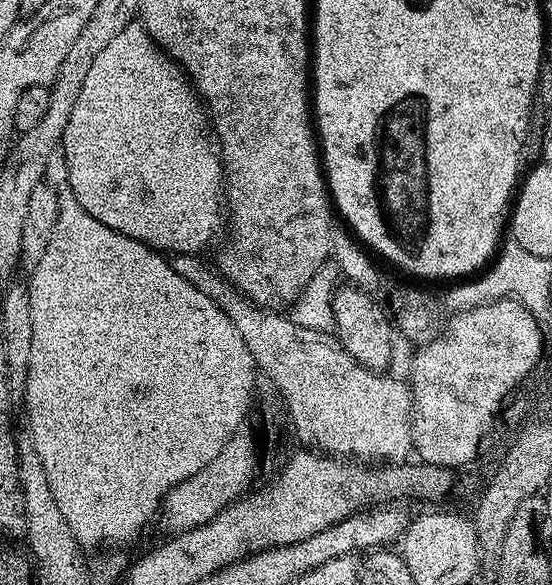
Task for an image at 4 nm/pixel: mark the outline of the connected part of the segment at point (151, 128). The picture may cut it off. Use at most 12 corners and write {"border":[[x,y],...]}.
{"border":[[140,22],[91,61],[68,190],[162,253],[204,252],[223,164]]}

